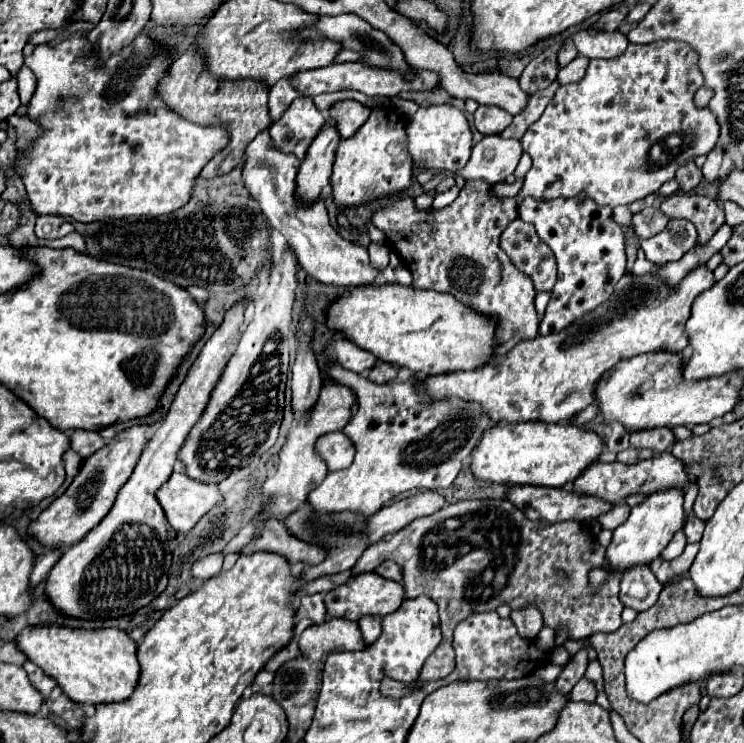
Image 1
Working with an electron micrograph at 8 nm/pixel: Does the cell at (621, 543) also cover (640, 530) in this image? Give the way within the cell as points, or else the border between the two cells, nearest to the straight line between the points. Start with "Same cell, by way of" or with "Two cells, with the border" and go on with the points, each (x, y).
Same cell, by way of (633, 542)

